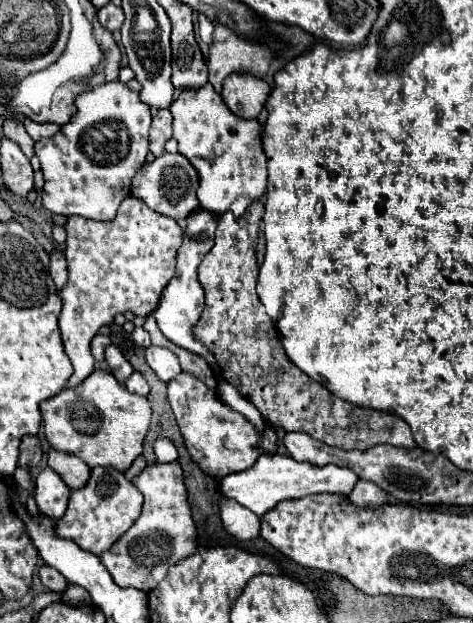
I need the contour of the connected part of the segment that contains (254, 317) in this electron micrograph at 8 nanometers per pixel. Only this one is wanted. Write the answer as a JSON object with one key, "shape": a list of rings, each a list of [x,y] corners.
{"shape":[[[263,203],[249,205],[243,217],[235,217],[231,213],[219,217],[215,245],[199,265],[205,309],[199,323],[193,327],[193,337],[213,353],[223,377],[257,407],[267,423],[285,431],[307,433],[313,439],[345,451],[369,449],[379,443],[413,449],[415,441],[411,429],[401,417],[375,409],[361,409],[333,397],[333,393],[307,377],[285,355],[277,329],[255,291],[259,273],[255,245],[259,241],[261,217]]]}

